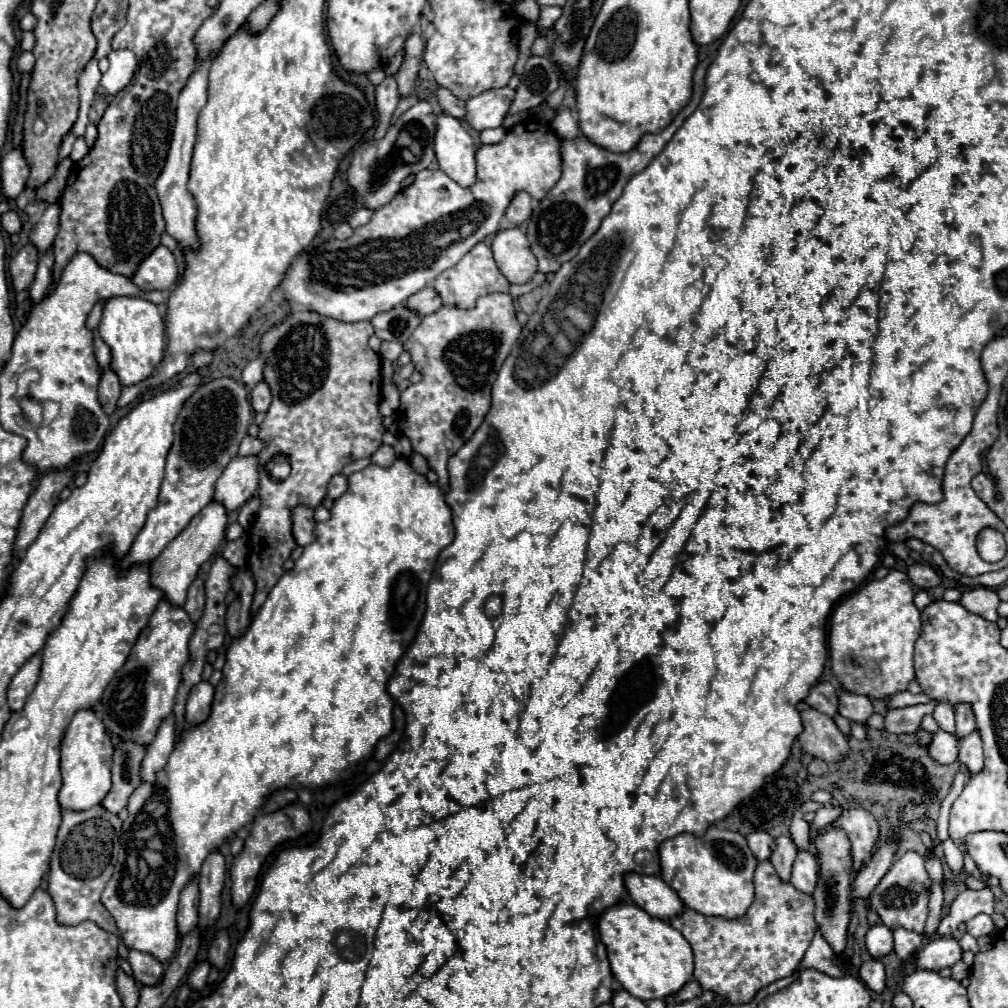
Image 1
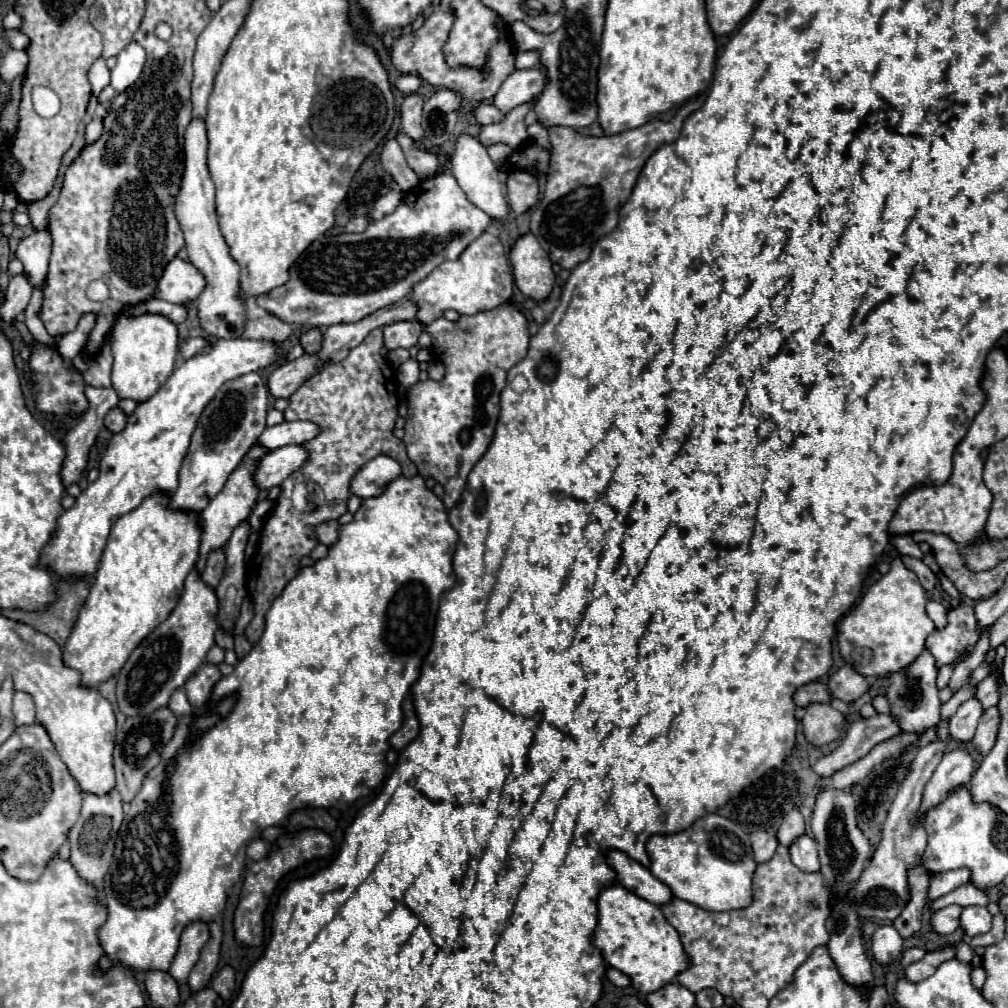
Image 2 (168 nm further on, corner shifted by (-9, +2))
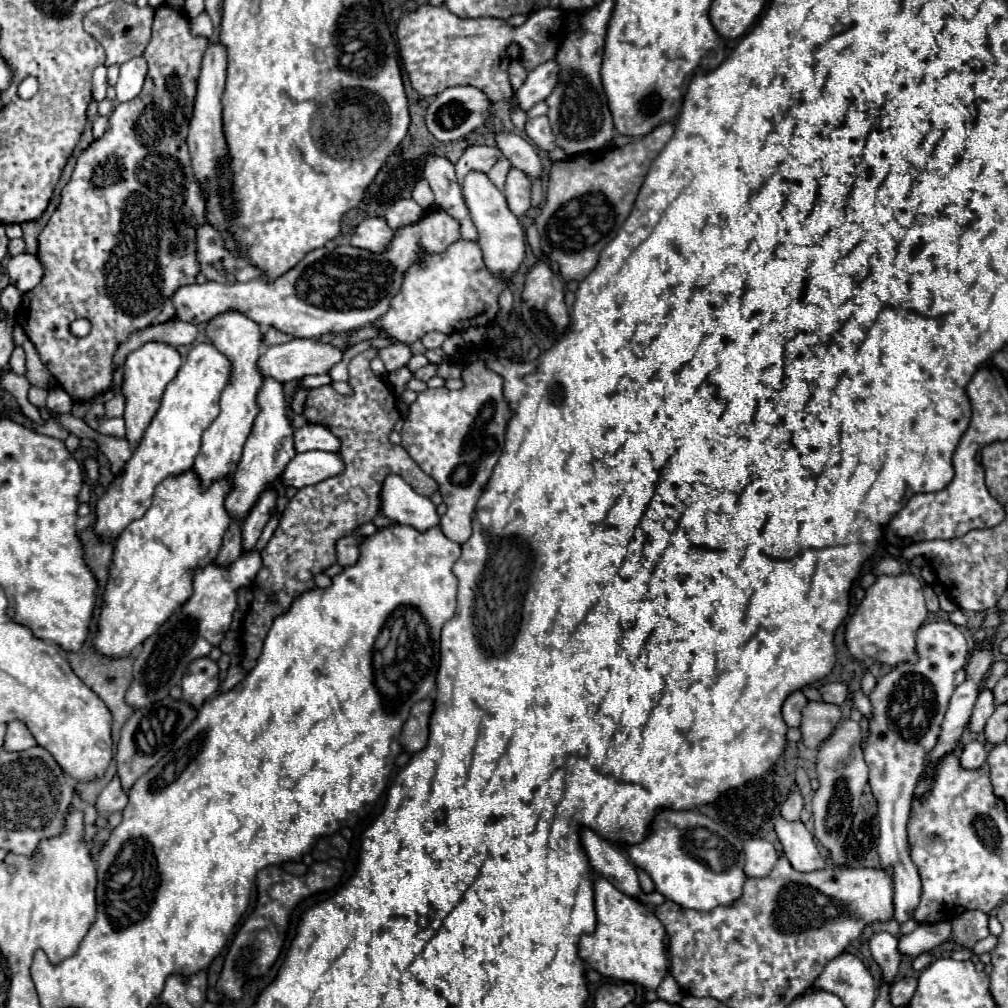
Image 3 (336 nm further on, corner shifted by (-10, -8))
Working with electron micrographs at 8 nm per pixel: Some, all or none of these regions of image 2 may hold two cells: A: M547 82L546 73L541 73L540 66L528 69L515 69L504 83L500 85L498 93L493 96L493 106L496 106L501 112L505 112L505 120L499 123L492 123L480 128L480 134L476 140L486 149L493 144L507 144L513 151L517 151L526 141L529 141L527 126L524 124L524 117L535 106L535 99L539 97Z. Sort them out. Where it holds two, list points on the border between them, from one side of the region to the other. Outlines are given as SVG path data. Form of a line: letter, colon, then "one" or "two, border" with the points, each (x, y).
A: two, border (533, 100), (516, 105), (505, 113)

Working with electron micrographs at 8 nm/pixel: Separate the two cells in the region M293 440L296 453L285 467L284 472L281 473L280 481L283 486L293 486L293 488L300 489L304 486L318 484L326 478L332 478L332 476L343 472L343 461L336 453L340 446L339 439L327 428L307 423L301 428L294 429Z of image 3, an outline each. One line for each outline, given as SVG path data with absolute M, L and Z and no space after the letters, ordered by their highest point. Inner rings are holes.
M307 423L301 428L294 429L293 440L296 453L312 450L336 453L340 446L339 439L318 424Z
M312 450L295 453L281 473L280 481L283 486L300 489L332 478L343 470L343 461L337 453Z

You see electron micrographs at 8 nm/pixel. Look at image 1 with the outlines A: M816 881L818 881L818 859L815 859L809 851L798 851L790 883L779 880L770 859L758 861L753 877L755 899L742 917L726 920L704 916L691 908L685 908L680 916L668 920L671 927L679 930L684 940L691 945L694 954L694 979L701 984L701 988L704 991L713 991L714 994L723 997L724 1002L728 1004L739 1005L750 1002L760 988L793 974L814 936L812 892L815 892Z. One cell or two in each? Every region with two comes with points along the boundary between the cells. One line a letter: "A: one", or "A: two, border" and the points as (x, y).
A: two, border (790, 884), (800, 891), (811, 895)

